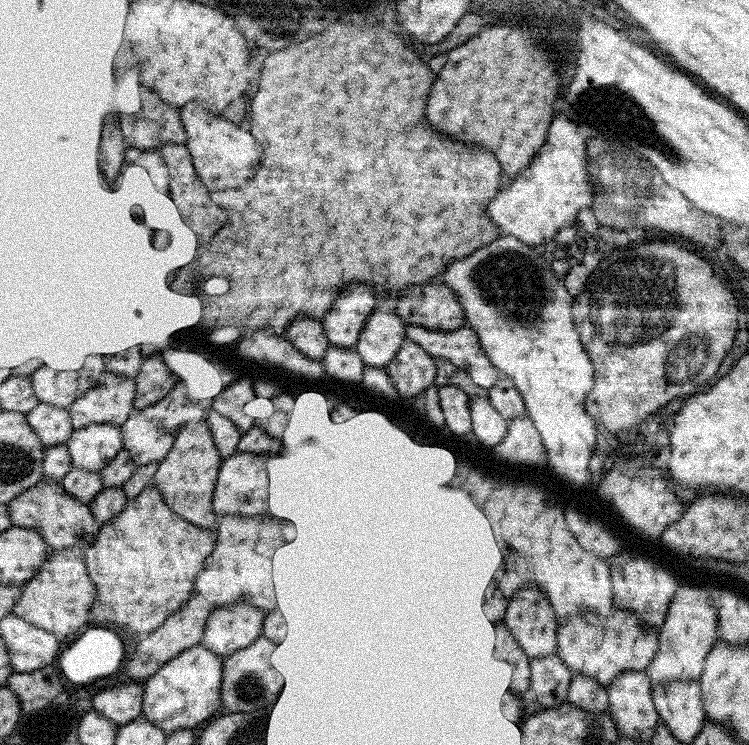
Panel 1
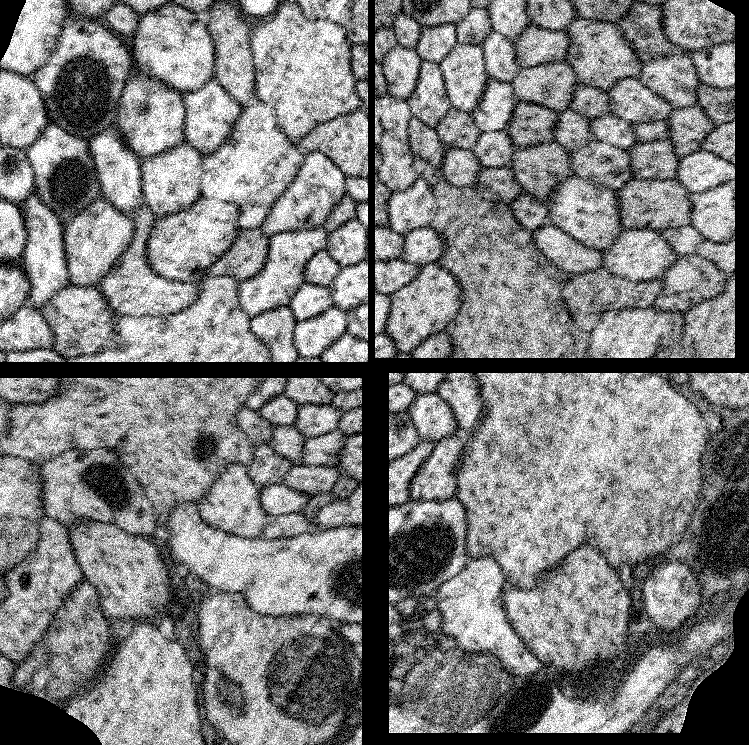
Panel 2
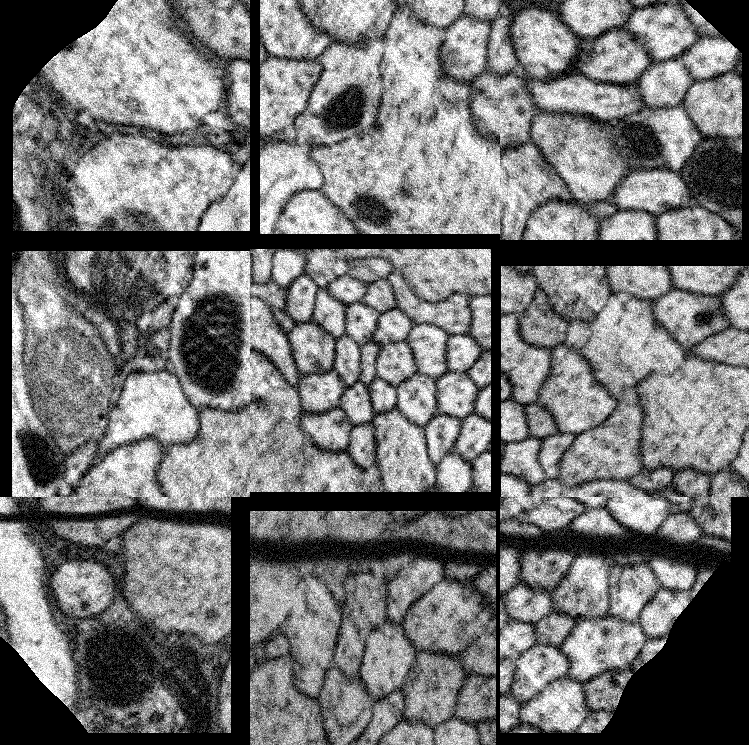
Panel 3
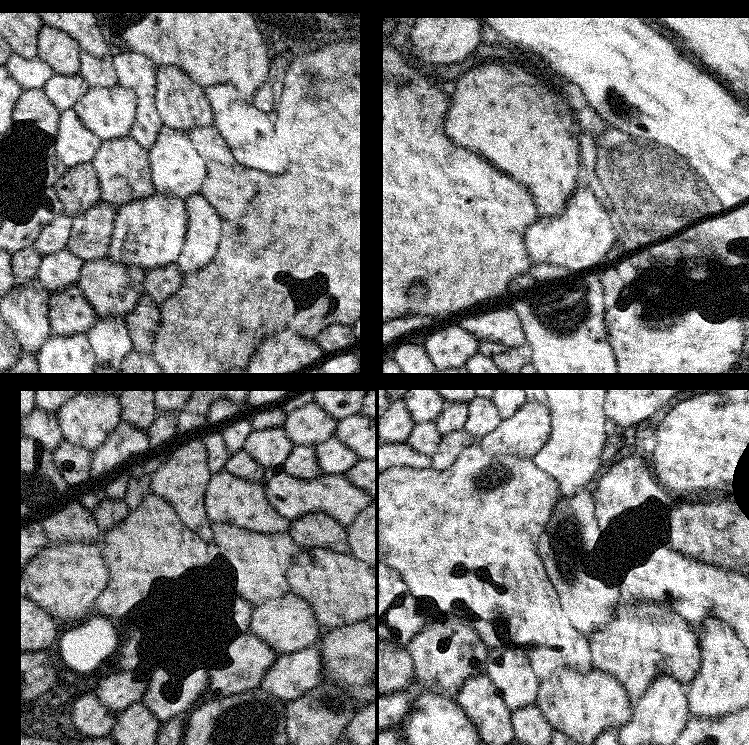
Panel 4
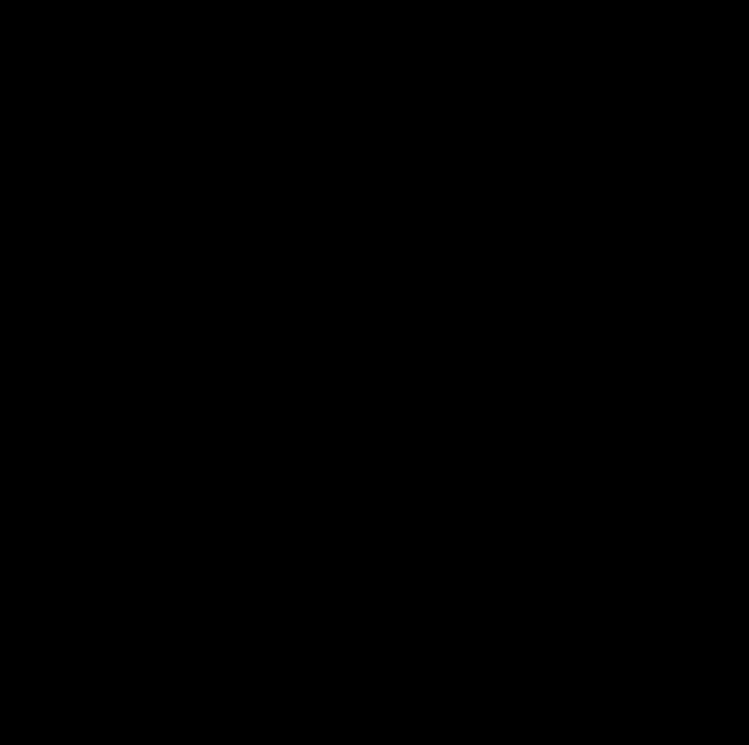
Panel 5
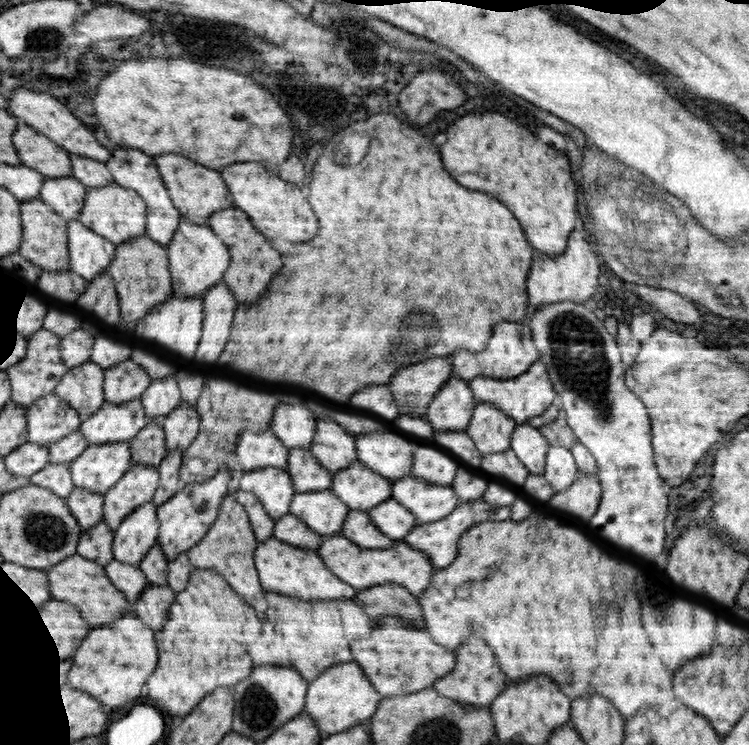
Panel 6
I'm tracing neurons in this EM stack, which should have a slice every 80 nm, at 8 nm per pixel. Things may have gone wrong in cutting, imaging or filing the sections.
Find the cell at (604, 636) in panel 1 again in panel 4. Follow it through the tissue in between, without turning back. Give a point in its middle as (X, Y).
(584, 707)

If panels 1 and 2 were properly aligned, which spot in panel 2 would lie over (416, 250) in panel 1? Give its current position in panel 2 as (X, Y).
(493, 483)

